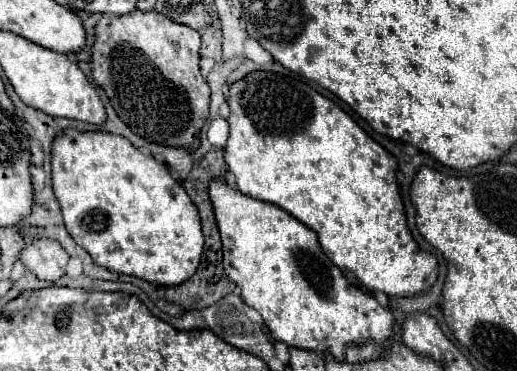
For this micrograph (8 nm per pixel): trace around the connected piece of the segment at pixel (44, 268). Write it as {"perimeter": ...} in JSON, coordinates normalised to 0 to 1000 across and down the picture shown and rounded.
{"perimeter":[[[79,642],[56,658],[41,685],[37,701],[56,717],[56,728],[75,749],[91,760],[106,760],[126,739],[133,685],[122,674],[122,663],[110,647]]]}

